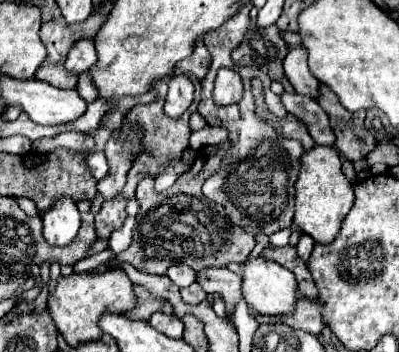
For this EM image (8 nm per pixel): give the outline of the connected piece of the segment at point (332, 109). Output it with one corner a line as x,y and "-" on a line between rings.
320,83
318,103
330,117
332,131
338,139
334,147
344,159
354,163
358,159
364,159
376,147
374,135
364,127
364,111
350,113
348,109
344,109
336,93
324,83

